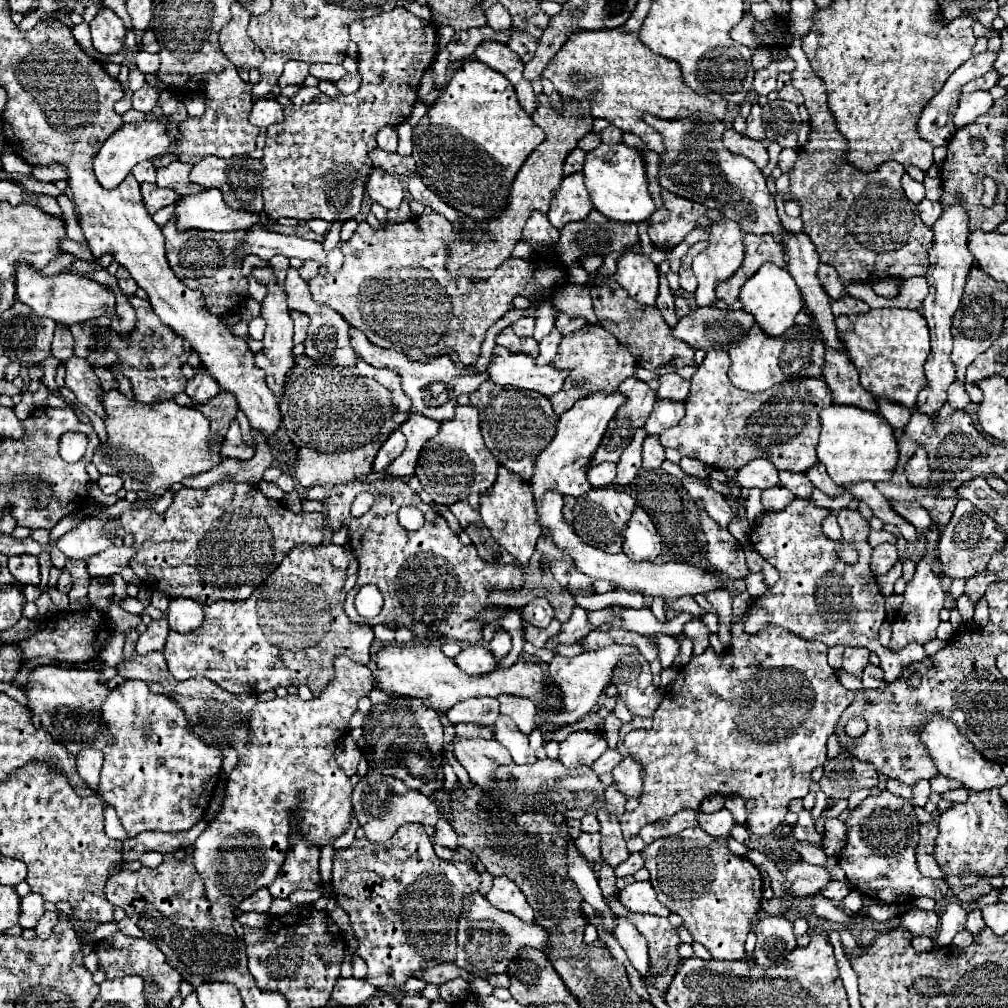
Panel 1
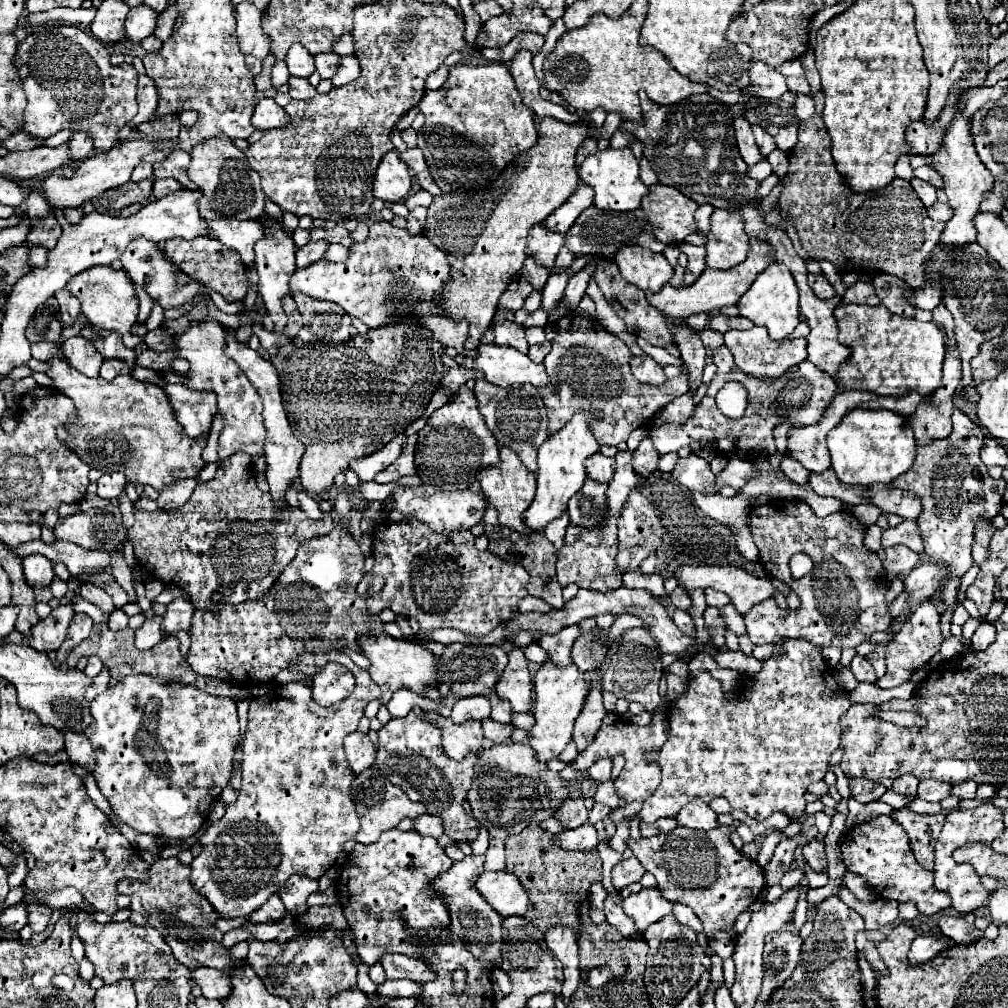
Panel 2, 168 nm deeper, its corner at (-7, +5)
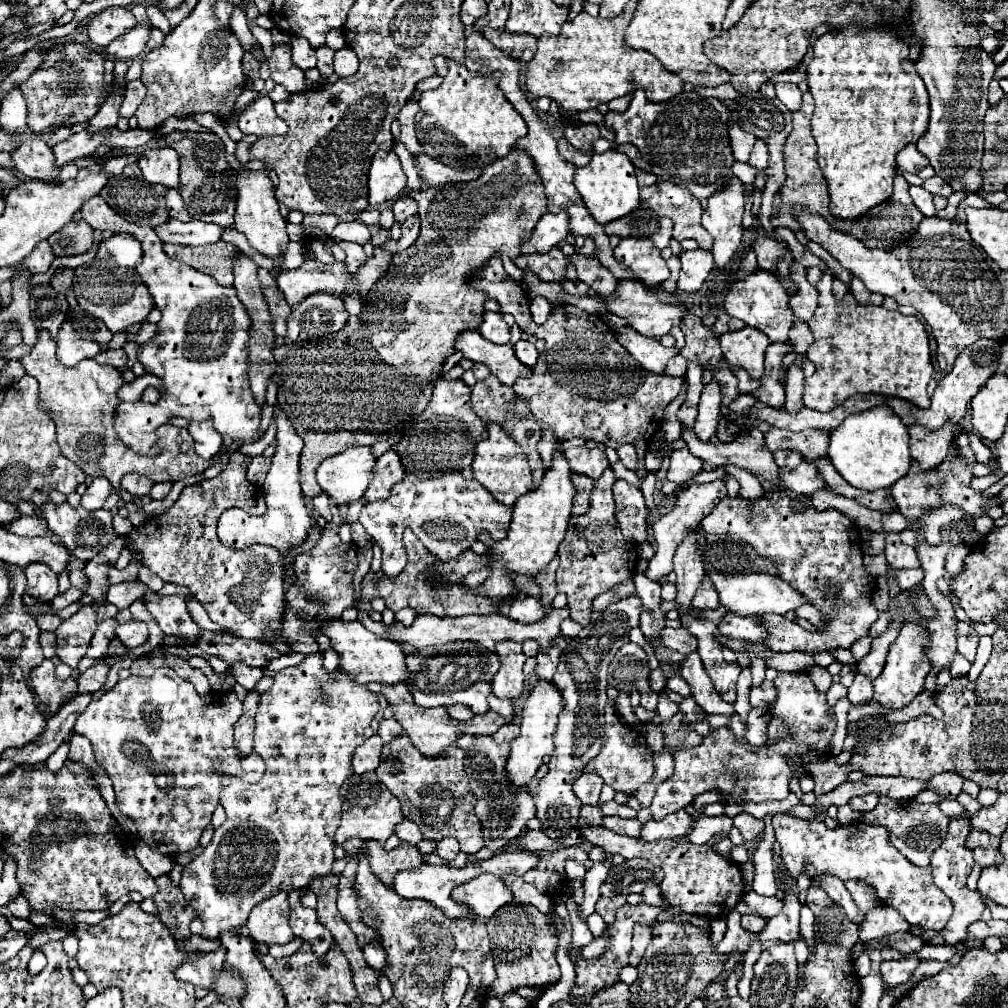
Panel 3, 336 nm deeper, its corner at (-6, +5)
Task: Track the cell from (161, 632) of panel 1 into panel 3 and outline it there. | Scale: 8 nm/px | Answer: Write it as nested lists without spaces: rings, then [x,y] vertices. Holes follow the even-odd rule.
[[[128,621],[128,623],[116,627],[116,637],[126,647],[138,647],[138,645],[146,643],[148,627],[146,627],[146,623],[140,623],[140,621]]]

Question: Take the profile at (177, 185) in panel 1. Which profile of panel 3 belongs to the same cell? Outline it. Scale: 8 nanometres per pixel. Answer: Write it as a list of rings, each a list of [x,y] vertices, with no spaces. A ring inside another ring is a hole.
[[[170,147],[162,149],[148,149],[140,153],[138,167],[144,175],[146,181],[150,183],[160,183],[164,187],[180,187],[180,177],[178,177],[178,153]]]

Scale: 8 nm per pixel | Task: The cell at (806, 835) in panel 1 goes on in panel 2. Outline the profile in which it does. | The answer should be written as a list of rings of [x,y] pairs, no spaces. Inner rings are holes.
[[[813,839],[803,847],[803,857],[811,865],[813,871],[827,871],[827,857],[825,857],[825,841]]]

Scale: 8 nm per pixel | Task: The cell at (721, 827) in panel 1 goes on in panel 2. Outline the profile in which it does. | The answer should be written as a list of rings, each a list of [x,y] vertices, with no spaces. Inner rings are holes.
[[[693,801],[685,805],[675,819],[679,821],[679,825],[693,827],[693,829],[705,829],[705,831],[715,829],[719,825],[717,813],[703,801]]]

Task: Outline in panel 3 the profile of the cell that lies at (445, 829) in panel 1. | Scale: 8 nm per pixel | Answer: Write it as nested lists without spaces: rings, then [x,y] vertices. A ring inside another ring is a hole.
[[[404,819],[398,823],[398,829],[394,829],[394,835],[400,839],[400,841],[406,841],[410,845],[416,845],[418,841],[422,841],[422,833],[420,833],[420,827],[410,821],[410,819]]]

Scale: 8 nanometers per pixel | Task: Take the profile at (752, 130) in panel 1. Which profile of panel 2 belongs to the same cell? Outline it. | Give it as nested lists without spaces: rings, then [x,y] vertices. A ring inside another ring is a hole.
[[[753,125],[751,131],[753,131],[753,135],[755,135],[755,141],[757,141],[761,153],[763,153],[763,155],[769,155],[769,153],[775,149],[775,139],[773,139],[761,125]]]

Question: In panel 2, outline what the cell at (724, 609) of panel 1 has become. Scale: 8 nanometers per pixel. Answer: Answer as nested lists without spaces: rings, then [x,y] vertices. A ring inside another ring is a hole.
[[[705,589],[705,597],[707,597],[709,607],[723,607],[723,605],[727,605],[731,601],[725,593],[719,593],[715,589]]]

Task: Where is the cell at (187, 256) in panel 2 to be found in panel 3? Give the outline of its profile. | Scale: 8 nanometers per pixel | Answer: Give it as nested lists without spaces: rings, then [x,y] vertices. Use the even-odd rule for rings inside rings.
[[[218,241],[214,245],[186,247],[186,245],[164,245],[164,253],[172,259],[178,259],[202,273],[208,273],[218,279],[220,285],[232,285],[232,259],[234,247],[230,243]]]

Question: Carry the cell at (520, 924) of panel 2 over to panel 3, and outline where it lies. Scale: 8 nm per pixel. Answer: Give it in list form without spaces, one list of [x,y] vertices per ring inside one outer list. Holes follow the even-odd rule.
[[[512,901],[510,905],[498,909],[486,925],[496,967],[496,979],[490,985],[490,993],[494,997],[512,993],[516,987],[552,985],[560,979],[560,967],[556,963],[558,935],[552,925],[552,913],[540,913],[534,905],[520,905]]]

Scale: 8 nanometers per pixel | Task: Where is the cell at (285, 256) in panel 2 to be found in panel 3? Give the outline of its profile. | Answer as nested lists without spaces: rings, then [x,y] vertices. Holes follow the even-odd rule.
[[[248,167],[234,169],[234,173],[238,175],[238,179],[236,179],[238,197],[236,197],[234,227],[246,235],[246,239],[250,241],[250,245],[254,249],[258,249],[266,257],[278,261],[282,251],[286,249],[288,233],[286,233],[286,221],[278,211],[278,201],[274,197],[274,185],[270,181],[270,175],[266,173],[266,169],[248,169]]]

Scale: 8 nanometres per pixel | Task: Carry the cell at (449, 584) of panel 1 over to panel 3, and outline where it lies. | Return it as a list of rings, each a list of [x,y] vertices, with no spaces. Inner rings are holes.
[[[406,529],[404,531],[404,547],[406,547],[406,553],[408,553],[408,565],[404,567],[404,571],[394,577],[394,579],[388,579],[384,577],[382,573],[370,573],[364,577],[364,583],[362,583],[362,595],[366,599],[372,599],[376,595],[380,595],[384,601],[386,601],[386,607],[392,609],[394,613],[404,609],[404,607],[410,607],[414,609],[418,615],[422,613],[430,613],[430,615],[436,615],[436,617],[458,617],[458,615],[488,615],[488,613],[498,613],[498,605],[488,601],[486,597],[474,597],[472,593],[466,593],[466,589],[462,589],[458,585],[460,577],[464,577],[466,573],[470,571],[476,571],[476,569],[482,569],[486,565],[490,565],[490,557],[488,555],[482,555],[478,557],[472,549],[466,549],[462,555],[458,555],[456,559],[444,563],[440,559],[436,559],[420,541],[418,537]]]

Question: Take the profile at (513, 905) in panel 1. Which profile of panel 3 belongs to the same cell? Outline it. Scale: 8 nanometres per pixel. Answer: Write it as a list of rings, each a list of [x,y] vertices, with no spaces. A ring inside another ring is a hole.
[[[484,873],[458,885],[452,897],[454,901],[460,901],[460,905],[468,905],[474,915],[484,919],[492,917],[502,905],[512,901],[510,889],[490,873]]]

